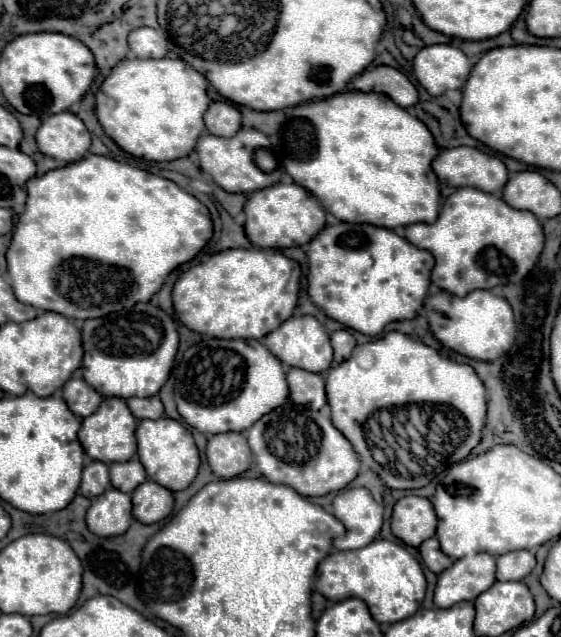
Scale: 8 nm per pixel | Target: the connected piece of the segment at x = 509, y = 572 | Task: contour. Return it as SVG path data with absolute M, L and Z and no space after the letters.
M510 551L496 559L498 581L522 581L532 573L536 565L536 557L532 551Z

